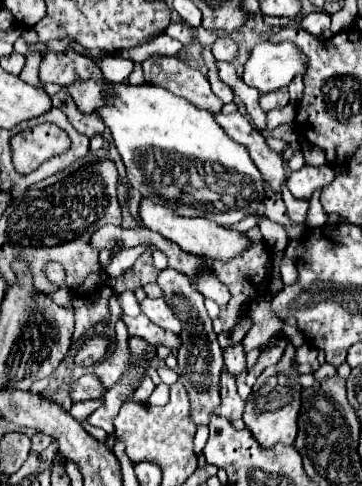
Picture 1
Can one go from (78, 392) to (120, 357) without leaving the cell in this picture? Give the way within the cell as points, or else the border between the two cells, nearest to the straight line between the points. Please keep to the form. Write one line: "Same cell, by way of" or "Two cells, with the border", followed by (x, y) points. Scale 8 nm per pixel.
Two cells, with the border (91, 370), (93, 374), (96, 375), (96, 377), (98, 377), (100, 383), (102, 383), (102, 385), (104, 386), (105, 392)

